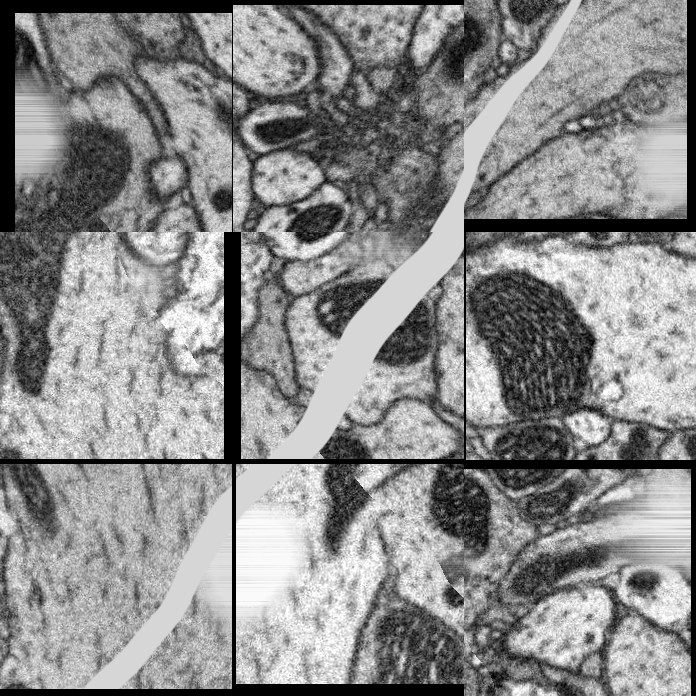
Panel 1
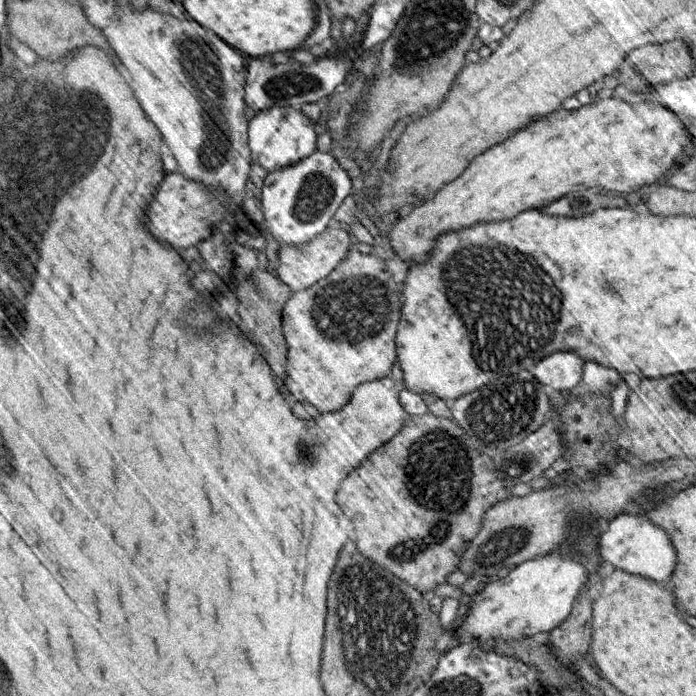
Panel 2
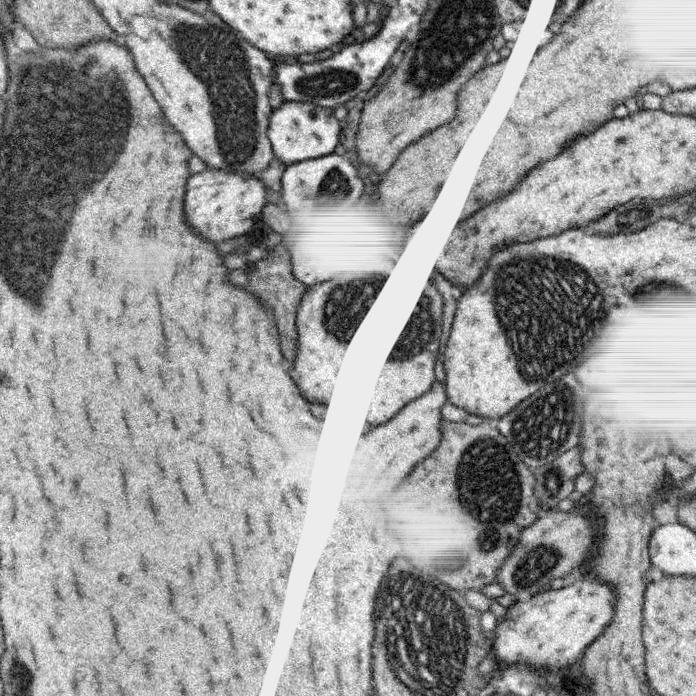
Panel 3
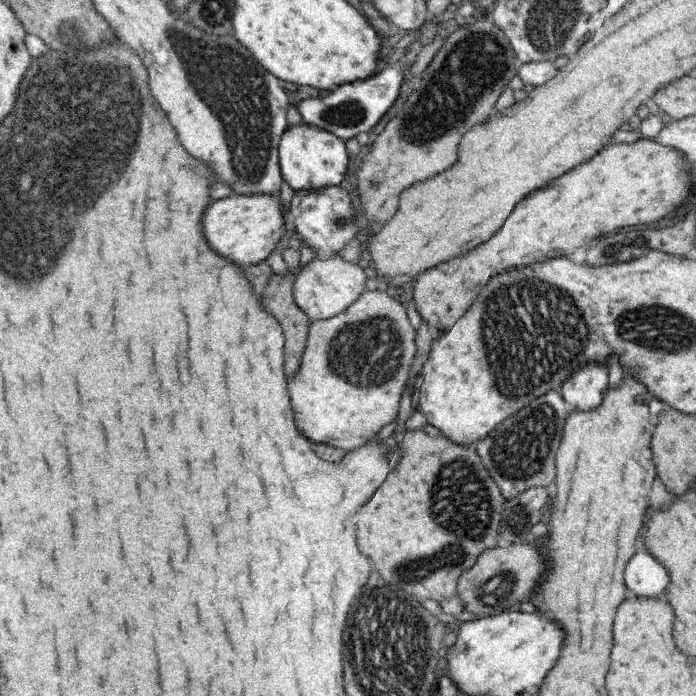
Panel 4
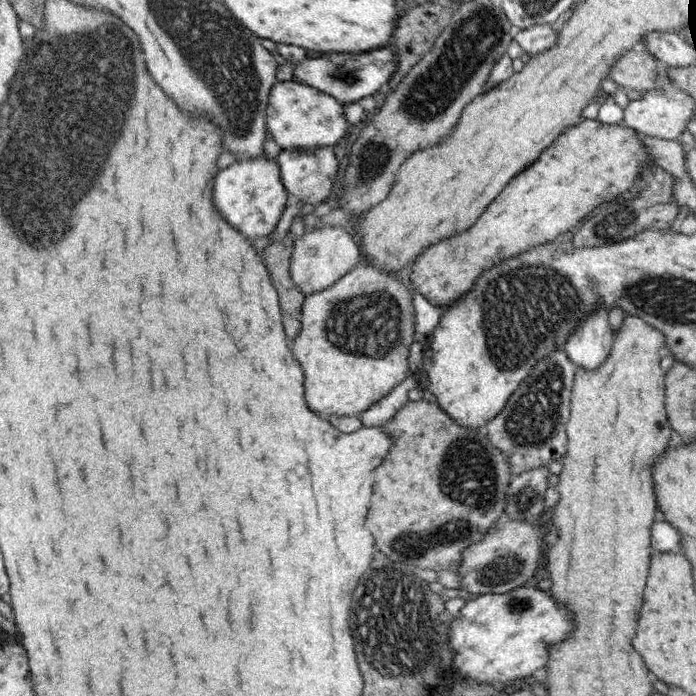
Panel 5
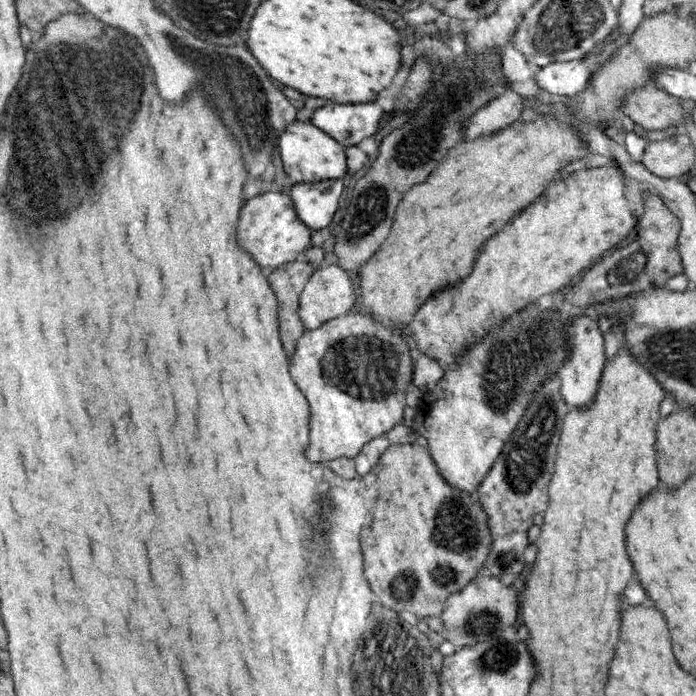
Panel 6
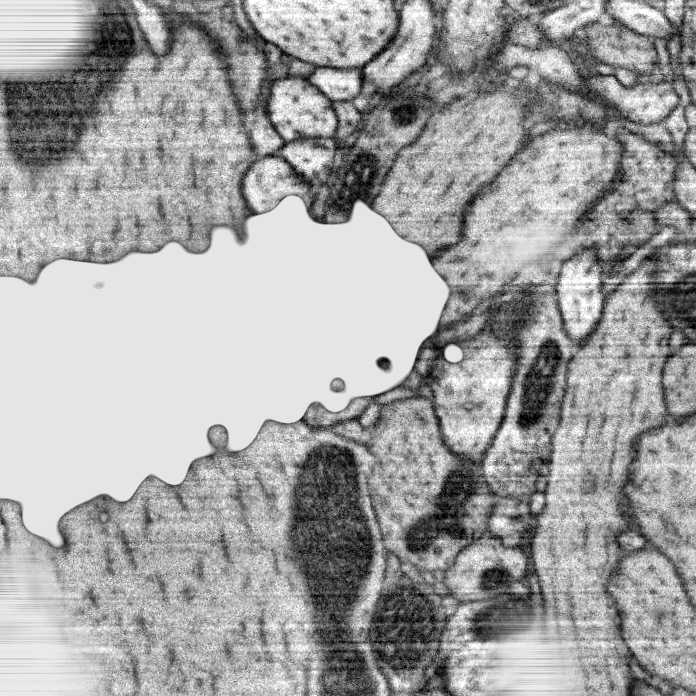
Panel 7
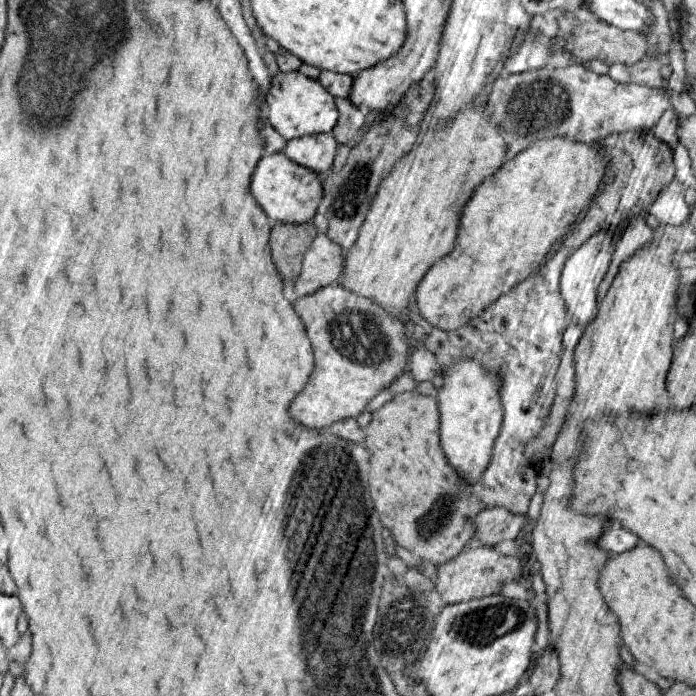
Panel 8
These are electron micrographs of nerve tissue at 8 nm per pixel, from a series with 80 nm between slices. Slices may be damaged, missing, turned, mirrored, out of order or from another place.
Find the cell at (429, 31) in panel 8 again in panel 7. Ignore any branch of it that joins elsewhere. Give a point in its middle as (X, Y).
(417, 31)

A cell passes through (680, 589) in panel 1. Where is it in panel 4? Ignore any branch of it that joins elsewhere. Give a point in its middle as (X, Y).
(645, 578)

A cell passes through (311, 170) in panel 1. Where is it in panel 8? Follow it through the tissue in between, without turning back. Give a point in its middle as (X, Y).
(299, 106)

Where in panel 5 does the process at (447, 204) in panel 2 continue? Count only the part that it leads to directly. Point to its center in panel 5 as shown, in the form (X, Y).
(587, 163)

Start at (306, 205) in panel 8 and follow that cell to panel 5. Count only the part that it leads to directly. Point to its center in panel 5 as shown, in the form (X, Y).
(250, 194)

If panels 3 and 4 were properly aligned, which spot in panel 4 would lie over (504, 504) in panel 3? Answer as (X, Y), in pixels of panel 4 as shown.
(477, 522)

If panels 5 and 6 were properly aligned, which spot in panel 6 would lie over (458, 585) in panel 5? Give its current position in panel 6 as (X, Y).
(451, 631)

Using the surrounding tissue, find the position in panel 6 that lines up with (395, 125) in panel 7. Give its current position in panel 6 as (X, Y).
(403, 167)

